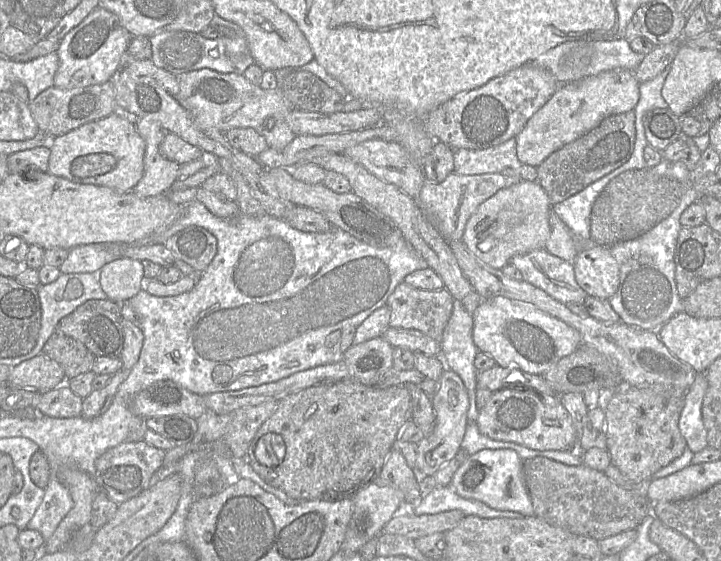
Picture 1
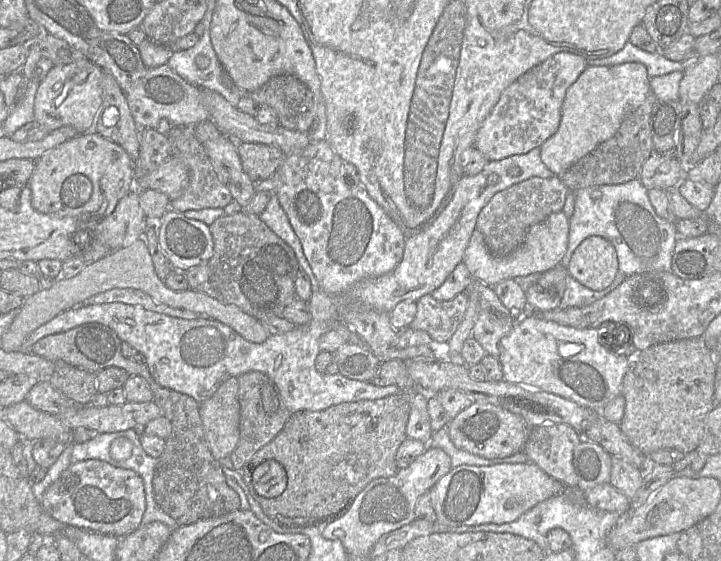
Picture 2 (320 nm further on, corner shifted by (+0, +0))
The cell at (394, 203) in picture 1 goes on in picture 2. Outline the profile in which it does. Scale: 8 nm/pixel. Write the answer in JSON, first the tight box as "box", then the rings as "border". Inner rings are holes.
{"box":[470,280,516,358],"border":[[[473,280],[470,289],[475,289],[479,295],[479,312],[472,330],[472,336],[482,345],[487,355],[498,358],[499,343],[501,339],[508,335],[514,327],[516,322],[516,313],[513,313],[503,305],[495,293],[494,287]]]}

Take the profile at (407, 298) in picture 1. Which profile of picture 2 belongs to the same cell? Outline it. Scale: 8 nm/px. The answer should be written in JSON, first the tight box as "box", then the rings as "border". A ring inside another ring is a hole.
{"box":[409,293,467,349],"border":[[[467,293],[453,299],[438,301],[426,294],[416,301],[417,312],[409,328],[427,332],[436,347],[443,349],[462,323],[467,307]]]}

